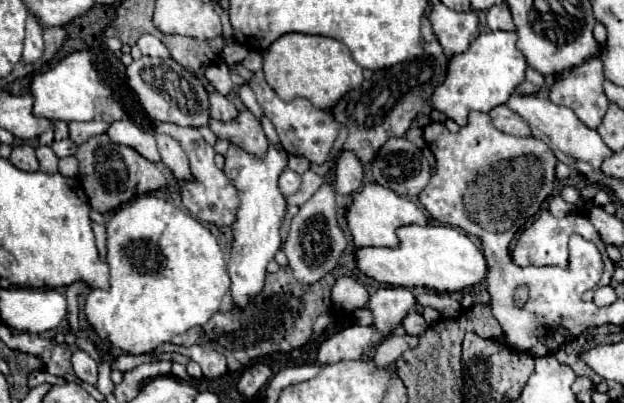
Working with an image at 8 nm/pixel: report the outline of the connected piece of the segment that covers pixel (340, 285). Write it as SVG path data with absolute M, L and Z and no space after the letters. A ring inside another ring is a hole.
M341 276L335 280L331 290L331 300L335 310L347 310L353 312L357 308L363 308L369 300L369 292L363 284L359 284L351 276Z

